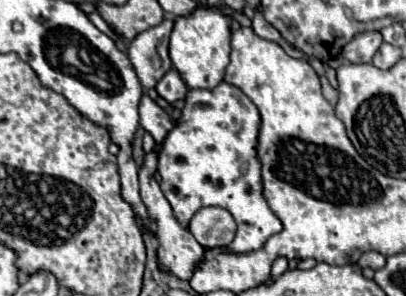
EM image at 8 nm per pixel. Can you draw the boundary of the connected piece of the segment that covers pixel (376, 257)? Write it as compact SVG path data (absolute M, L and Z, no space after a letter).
M376 251L364 253L360 257L360 261L358 261L360 267L370 267L370 269L380 269L380 267L384 267L384 263L386 263L386 257L380 255L380 253L376 253Z

